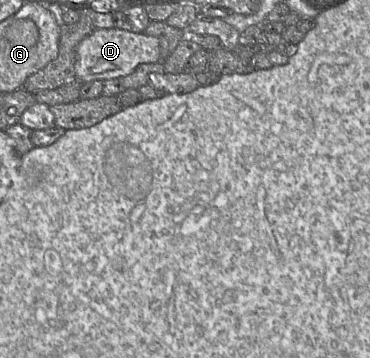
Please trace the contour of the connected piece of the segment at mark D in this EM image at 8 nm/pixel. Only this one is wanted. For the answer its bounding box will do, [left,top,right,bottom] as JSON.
[75,28,161,82]

